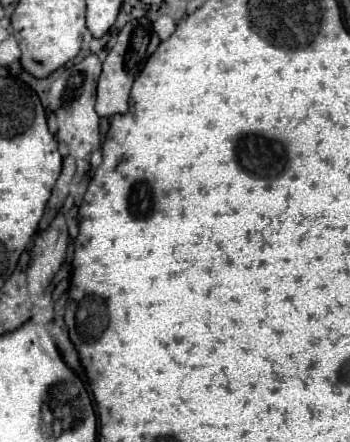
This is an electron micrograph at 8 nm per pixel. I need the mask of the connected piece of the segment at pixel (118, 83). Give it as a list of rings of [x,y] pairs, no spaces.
[[[135,19],[135,21],[129,21],[121,27],[121,31],[117,33],[117,43],[113,45],[113,49],[105,57],[103,75],[99,79],[97,105],[95,105],[95,111],[99,115],[111,117],[115,113],[125,113],[129,109],[129,97],[131,97],[133,81],[143,71],[149,55],[157,49],[159,43],[161,41],[159,41],[159,35],[153,29],[151,19]]]

